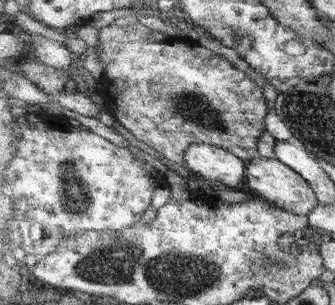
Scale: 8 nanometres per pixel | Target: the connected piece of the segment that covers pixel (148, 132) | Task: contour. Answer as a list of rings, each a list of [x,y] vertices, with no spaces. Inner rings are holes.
[[[132,21],[130,25],[124,27],[110,24],[107,28],[101,28],[99,29],[99,41],[100,49],[97,55],[100,63],[105,67],[104,77],[102,79],[104,90],[100,93],[104,98],[104,107],[108,111],[108,117],[116,119],[122,126],[128,129],[136,139],[162,153],[169,161],[182,165],[184,165],[186,161],[186,152],[192,144],[217,145],[235,153],[238,157],[246,161],[260,158],[260,153],[258,153],[258,141],[260,141],[262,131],[266,129],[264,121],[266,121],[266,115],[270,113],[268,101],[266,101],[266,97],[264,97],[264,93],[262,93],[262,86],[256,83],[256,81],[252,81],[252,79],[250,79],[244,71],[240,71],[234,63],[227,61],[222,55],[218,55],[218,53],[214,53],[214,51],[210,51],[210,49],[202,47],[202,45],[194,41],[188,39],[163,38],[156,34],[154,30],[148,28],[148,25],[140,24],[140,21],[138,21],[138,23]]]

